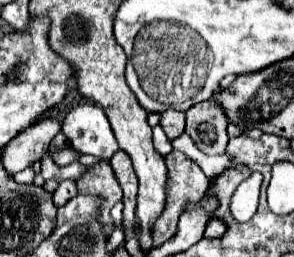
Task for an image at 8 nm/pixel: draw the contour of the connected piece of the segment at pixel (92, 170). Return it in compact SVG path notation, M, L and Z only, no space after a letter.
M100 161L100 163L90 165L86 169L86 173L80 179L76 179L76 187L78 187L78 193L102 197L100 223L102 223L104 235L110 237L114 231L114 221L110 217L110 209L118 203L118 181L112 173L110 163Z

